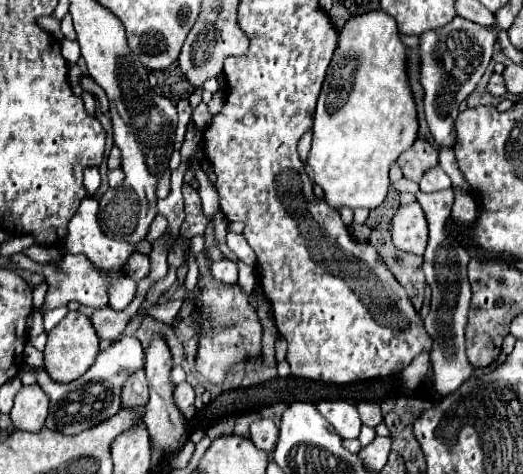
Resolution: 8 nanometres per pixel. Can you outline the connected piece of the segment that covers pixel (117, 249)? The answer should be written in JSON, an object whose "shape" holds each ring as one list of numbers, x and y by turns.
{"shape":[[83,197,81,199,81,207,79,211,75,213,75,217,69,221,67,225,67,239,65,239,65,247,63,251,67,253,83,253,87,255,87,259,91,263,95,263,99,269,107,271,121,271,123,265,127,263,129,255,133,255,135,251,151,251,151,243,145,239,141,243,125,243,125,241,115,241,115,239,109,239,101,227,99,227,99,221,97,221,97,209,99,209,99,203,95,197]]}

